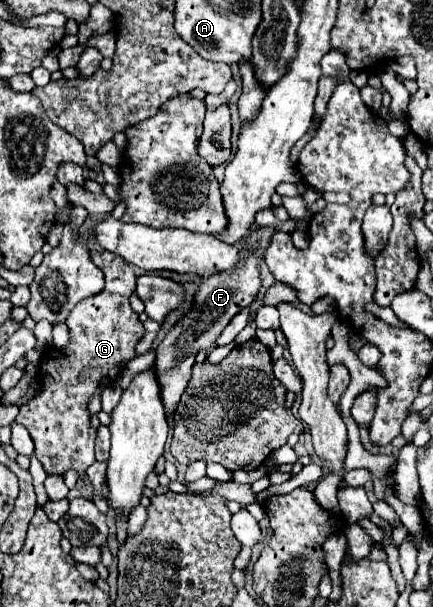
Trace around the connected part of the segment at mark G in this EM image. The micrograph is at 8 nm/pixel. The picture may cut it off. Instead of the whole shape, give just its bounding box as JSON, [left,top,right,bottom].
[16,244,144,476]

